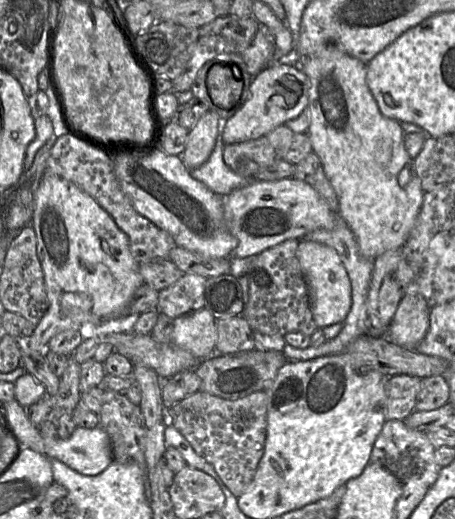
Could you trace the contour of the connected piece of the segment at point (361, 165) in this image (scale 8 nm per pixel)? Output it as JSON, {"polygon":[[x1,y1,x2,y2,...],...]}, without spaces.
{"polygon":[[328,46,316,58,301,57,301,70,310,81,307,135,312,151,320,158,325,175,336,193,337,216,354,234,361,254,371,261,386,251,402,248,415,225,424,191,414,171,413,159,405,148,405,132,401,123,381,113,367,85,367,65,335,46]]}

